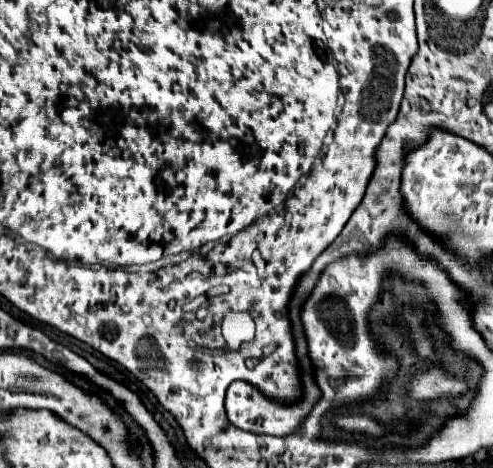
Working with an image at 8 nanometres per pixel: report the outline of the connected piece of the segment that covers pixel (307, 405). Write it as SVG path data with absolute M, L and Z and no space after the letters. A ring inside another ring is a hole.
M299 351L299 363L303 365L303 399L301 403L297 405L291 405L291 407L281 407L281 405L275 405L271 401L267 401L263 395L259 395L259 391L255 391L255 387L251 387L249 383L243 383L243 381L235 381L231 383L231 387L227 389L227 395L225 395L225 411L227 411L227 417L229 421L243 429L243 431L251 431L251 433L257 433L257 435L273 435L273 437L285 437L285 435L291 435L295 431L299 431L299 427L303 425L305 417L311 413L313 405L321 399L321 389L317 385L317 381L313 379L315 377L315 371L313 371L313 365L311 365L311 359L309 357L303 357L301 351Z

